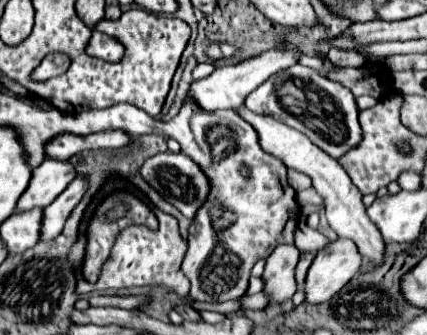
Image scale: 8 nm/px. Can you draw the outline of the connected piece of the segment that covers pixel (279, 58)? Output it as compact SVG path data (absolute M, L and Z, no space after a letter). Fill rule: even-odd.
M287 45L287 49L269 49L265 53L261 53L259 57L247 59L243 63L237 65L225 65L225 67L217 67L209 77L191 83L189 91L185 93L185 97L191 97L203 111L217 111L217 109L231 109L231 107L239 107L243 105L245 97L259 87L265 79L269 79L271 75L275 75L277 71L285 71L287 67L295 65L299 57L299 49Z

